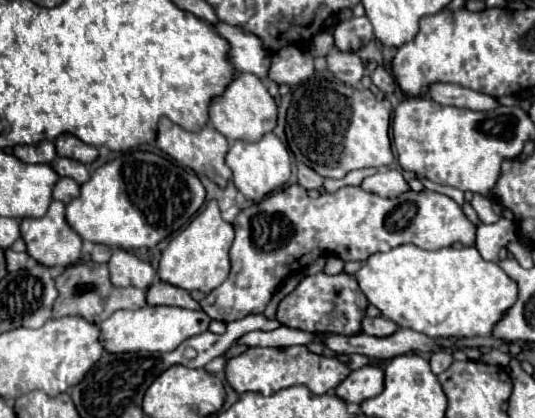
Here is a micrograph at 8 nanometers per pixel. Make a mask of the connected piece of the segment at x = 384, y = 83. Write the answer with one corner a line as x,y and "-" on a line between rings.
379,65
379,67
371,73
371,81
373,81
381,91
387,91
387,93
393,93
393,91
397,89
397,85
395,85
391,73
385,71
383,65

